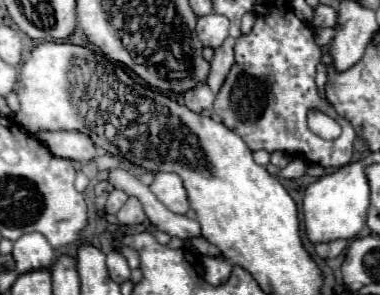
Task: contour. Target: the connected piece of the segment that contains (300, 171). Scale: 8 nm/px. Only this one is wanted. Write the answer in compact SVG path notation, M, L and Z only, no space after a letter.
M291 155L289 156L288 165L280 171L280 176L285 179L293 180L304 175L306 168L307 163L304 159Z

